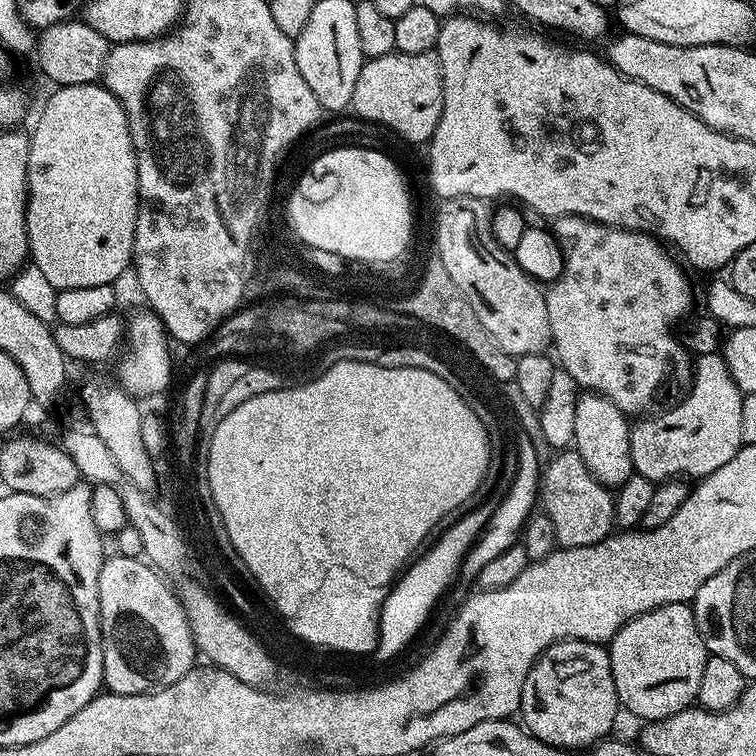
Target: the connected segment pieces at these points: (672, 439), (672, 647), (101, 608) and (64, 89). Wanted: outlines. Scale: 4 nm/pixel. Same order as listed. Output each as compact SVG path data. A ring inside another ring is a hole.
M719 351L695 357L690 387L687 392L683 399L676 402L681 402L681 404L676 404L673 408L666 409L665 412L657 411L655 414L645 415L631 425L630 458L635 475L650 478L653 482L663 482L673 478L689 478L688 476L703 478L714 474L714 470L718 470L718 466L726 466L726 462L730 462L730 458L734 458L734 454L738 454L738 450L744 444L742 402L745 393L741 392L739 386L734 382L728 369L728 363L724 361L724 357Z
M667 604L634 617L630 622L626 622L626 626L622 626L622 630L618 630L608 648L614 686L620 703L634 715L641 716L641 721L644 722L670 718L697 703L698 685L702 682L702 670L706 670L709 655L688 604Z
M109 555L96 573L96 606L107 691L127 696L155 692L197 667L196 643L177 593L143 559Z
M97 82L97 83L95 83L95 84L79 84L79 85L78 85L78 86L60 86L60 87L57 87L57 88L56 88L56 89L55 89L55 91L56 91L56 93L54 93L54 94L53 94L53 96L52 96L52 97L50 97L50 98L49 98L49 100L48 100L48 101L46 101L46 102L45 102L45 104L44 104L44 109L42 109L42 110L41 110L41 112L40 112L40 117L38 117L38 118L37 118L37 120L36 120L36 125L34 125L34 126L33 126L33 128L30 128L30 135L29 135L29 138L28 138L28 209L27 209L27 210L26 210L26 234L27 234L27 235L28 235L28 255L29 255L29 257L30 257L30 260L31 260L31 263L32 263L32 264L33 264L33 265L34 265L34 266L35 266L35 267L36 267L36 268L37 268L37 269L38 269L38 270L42 270L42 275L44 275L44 276L45 276L45 277L46 277L46 279L47 279L47 280L49 280L49 281L50 281L50 286L54 286L54 287L55 287L55 288L56 288L56 289L58 289L58 290L59 290L59 289L61 289L61 288L77 288L77 287L78 287L78 286L106 286L106 285L107 285L107 284L111 284L111 285L115 285L115 284L116 284L116 283L117 283L117 281L116 281L116 279L118 279L118 278L119 278L119 276L120 276L120 275L122 275L122 274L123 274L123 272L124 272L124 271L126 271L126 270L127 270L127 271L129 271L129 268L130 268L130 265L131 265L131 263L132 263L132 251L133 251L133 250L134 250L134 226L135 226L135 225L136 225L136 223L137 223L137 222L138 222L138 162L137 162L137 161L136 161L136 151L135 151L135 150L134 150L134 142L133 142L133 141L132 141L132 139L131 139L131 138L130 138L130 126L129 126L129 125L128 125L128 119L127 119L127 118L126 118L126 110L122 110L122 102L118 102L118 98L114 98L114 94L110 94L110 90L109 90L109 89L108 89L108 88L105 88L105 87L104 87L104 85L103 85L103 83L100 83L100 82Z

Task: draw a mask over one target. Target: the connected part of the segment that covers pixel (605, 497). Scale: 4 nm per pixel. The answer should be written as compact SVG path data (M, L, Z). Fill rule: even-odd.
M560 450L555 453L552 461L545 463L542 468L542 475L538 485L538 500L542 510L550 518L554 526L556 542L562 548L577 548L578 546L590 546L599 540L604 540L613 531L612 523L612 498L613 493L604 485L600 484L586 470L586 464L574 450Z

